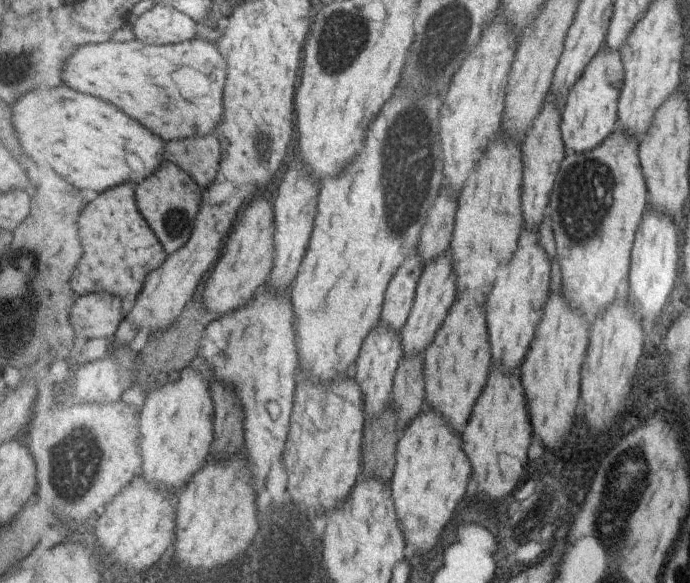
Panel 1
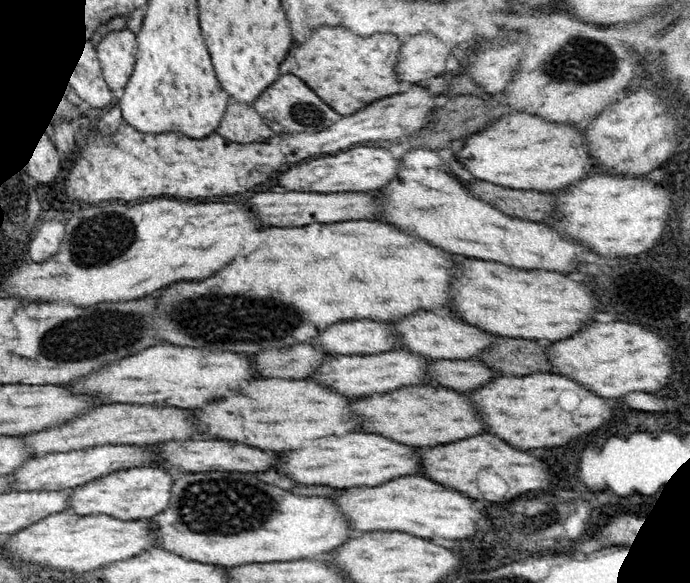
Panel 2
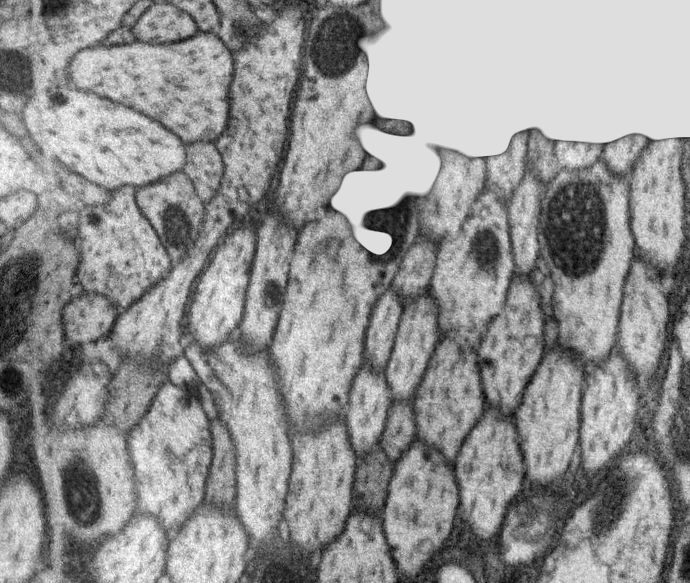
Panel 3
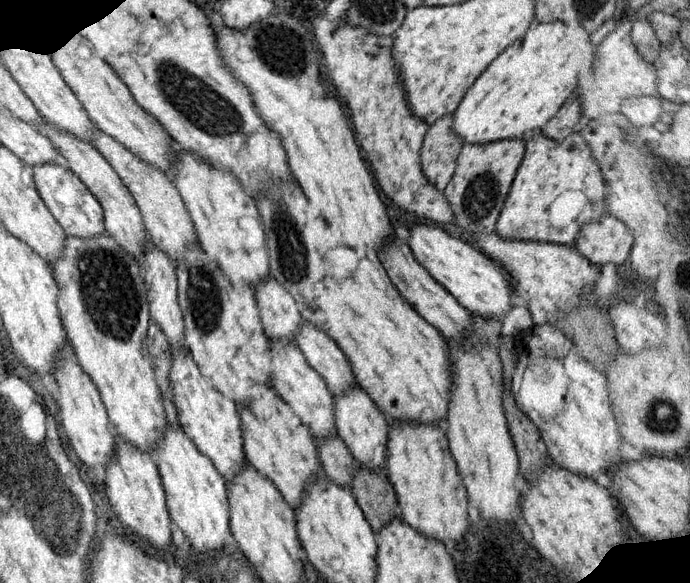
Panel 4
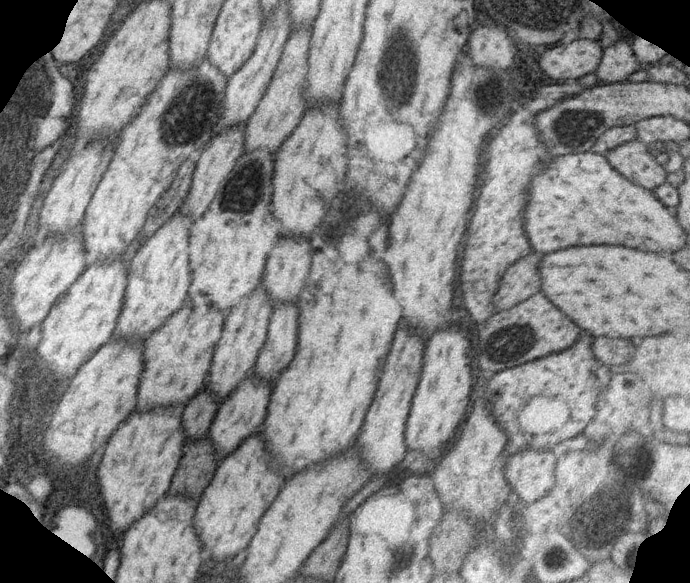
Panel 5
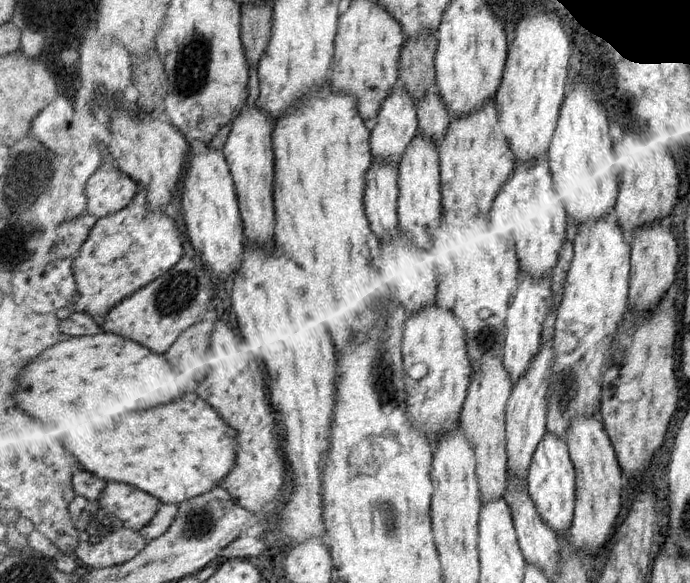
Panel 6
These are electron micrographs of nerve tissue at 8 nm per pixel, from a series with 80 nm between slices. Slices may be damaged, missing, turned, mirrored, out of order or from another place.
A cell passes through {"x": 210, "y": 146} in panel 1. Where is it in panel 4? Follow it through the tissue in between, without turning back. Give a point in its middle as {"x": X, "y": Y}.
{"x": 440, "y": 151}

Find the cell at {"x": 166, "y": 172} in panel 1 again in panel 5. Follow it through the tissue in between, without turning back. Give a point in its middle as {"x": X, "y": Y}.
{"x": 534, "y": 329}

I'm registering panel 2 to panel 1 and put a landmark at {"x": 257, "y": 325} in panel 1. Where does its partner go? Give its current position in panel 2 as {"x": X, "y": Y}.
{"x": 385, "y": 198}

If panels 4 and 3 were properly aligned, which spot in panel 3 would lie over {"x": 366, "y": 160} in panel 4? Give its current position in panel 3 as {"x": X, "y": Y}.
{"x": 280, "y": 163}

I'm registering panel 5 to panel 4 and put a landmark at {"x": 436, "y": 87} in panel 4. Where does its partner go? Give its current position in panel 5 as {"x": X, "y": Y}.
{"x": 561, "y": 222}

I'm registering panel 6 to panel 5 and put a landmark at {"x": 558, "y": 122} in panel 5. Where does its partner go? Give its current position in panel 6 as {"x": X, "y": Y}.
{"x": 216, "y": 525}

